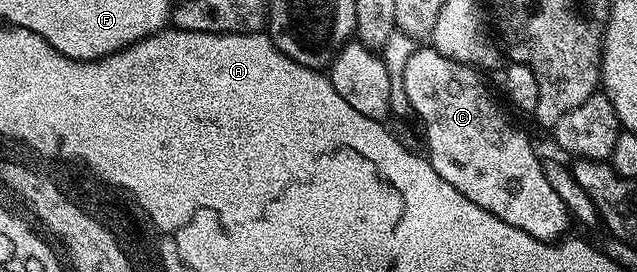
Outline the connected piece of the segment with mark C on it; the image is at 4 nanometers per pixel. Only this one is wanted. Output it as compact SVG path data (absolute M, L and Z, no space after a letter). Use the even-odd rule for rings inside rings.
M432 46L415 47L412 58L408 58L402 79L404 94L408 94L411 113L415 117L418 115L426 127L424 148L427 148L425 151L430 165L436 174L440 174L440 178L444 178L444 182L448 182L448 186L456 186L464 198L476 202L476 206L488 210L488 214L508 222L508 226L516 226L516 230L524 230L524 234L532 234L532 238L557 242L567 235L566 227L572 224L569 207L560 194L552 190L543 161L538 161L529 138L502 113L501 106L490 97L482 76L479 69L452 58L444 58Z

